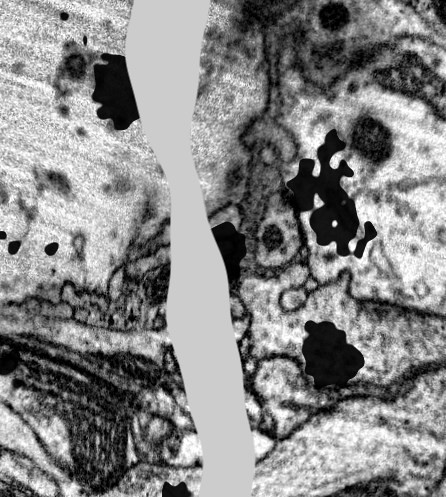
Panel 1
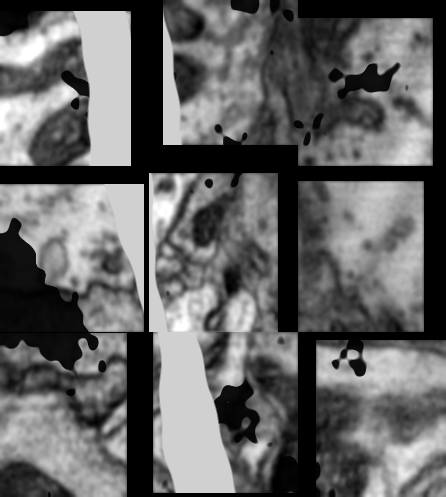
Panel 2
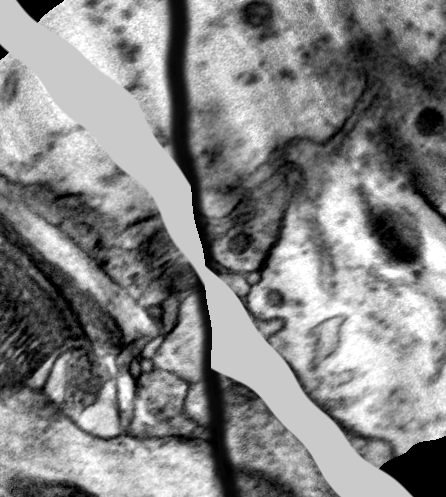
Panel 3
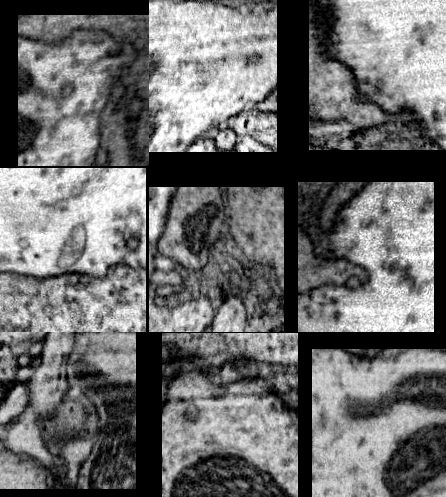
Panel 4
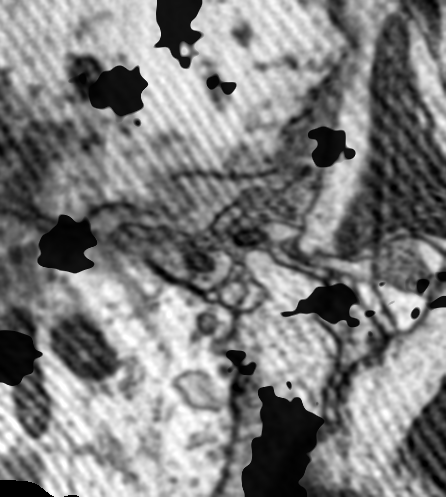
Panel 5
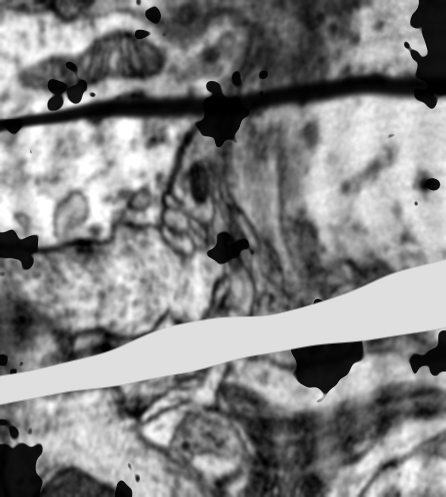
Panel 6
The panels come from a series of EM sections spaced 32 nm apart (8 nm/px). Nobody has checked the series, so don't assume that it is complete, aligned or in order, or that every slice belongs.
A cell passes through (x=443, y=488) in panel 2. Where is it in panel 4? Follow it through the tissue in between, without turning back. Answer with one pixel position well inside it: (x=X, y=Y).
(x=226, y=139)

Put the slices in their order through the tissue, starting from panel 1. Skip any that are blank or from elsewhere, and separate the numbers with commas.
1, 3, 5, 6, 2, 4

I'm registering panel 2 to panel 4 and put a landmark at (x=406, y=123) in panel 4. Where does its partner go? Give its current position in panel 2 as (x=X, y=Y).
(x=383, y=318)

